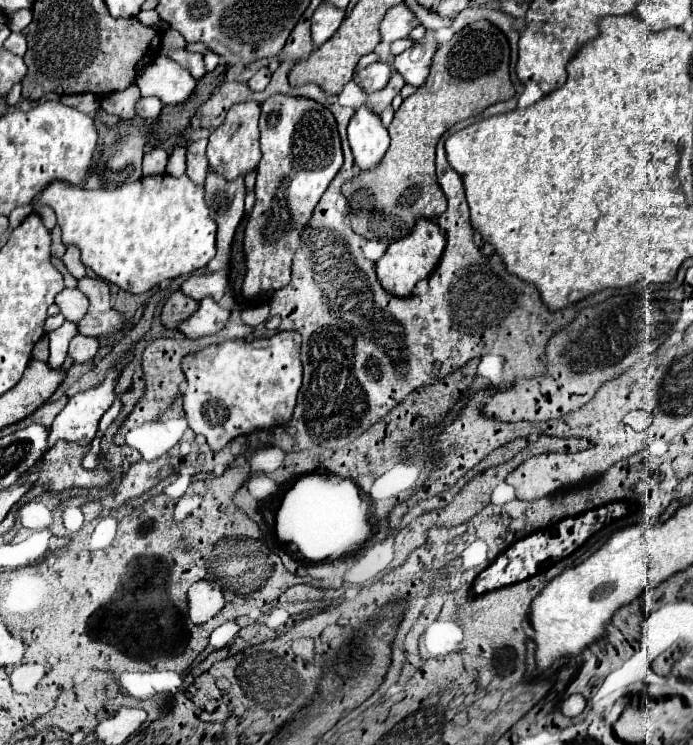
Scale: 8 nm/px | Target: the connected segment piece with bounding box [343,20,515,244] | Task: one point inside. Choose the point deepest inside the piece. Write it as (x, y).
(469, 73)

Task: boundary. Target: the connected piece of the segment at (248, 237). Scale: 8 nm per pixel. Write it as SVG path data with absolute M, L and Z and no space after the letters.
M275 94L267 102L261 104L261 162L257 168L257 186L255 196L257 202L251 210L251 216L245 226L245 238L243 238L243 250L245 250L245 282L243 282L243 298L253 300L269 290L281 290L291 280L291 266L295 252L301 244L301 232L307 228L311 214L319 202L319 198L329 188L331 180L343 166L343 154L341 154L341 140L337 132L337 122L333 114L319 102L307 100L307 98L293 98Z

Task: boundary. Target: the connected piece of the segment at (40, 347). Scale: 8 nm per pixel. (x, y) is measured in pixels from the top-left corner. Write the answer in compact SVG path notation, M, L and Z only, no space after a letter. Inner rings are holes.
M43 336L43 338L35 344L35 348L33 348L33 358L35 358L35 360L41 360L41 362L45 362L45 360L49 358L49 340L47 340L47 336Z

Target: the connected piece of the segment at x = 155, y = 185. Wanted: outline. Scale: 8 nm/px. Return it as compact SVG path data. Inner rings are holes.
M169 174L147 176L135 184L125 184L123 188L115 188L111 192L93 192L79 186L69 186L67 182L53 182L41 192L41 198L55 210L57 224L63 230L63 242L67 246L79 246L83 264L89 266L99 278L133 294L143 294L163 280L191 274L207 266L215 256L217 224L209 216L203 188L195 186L185 174L179 178Z

